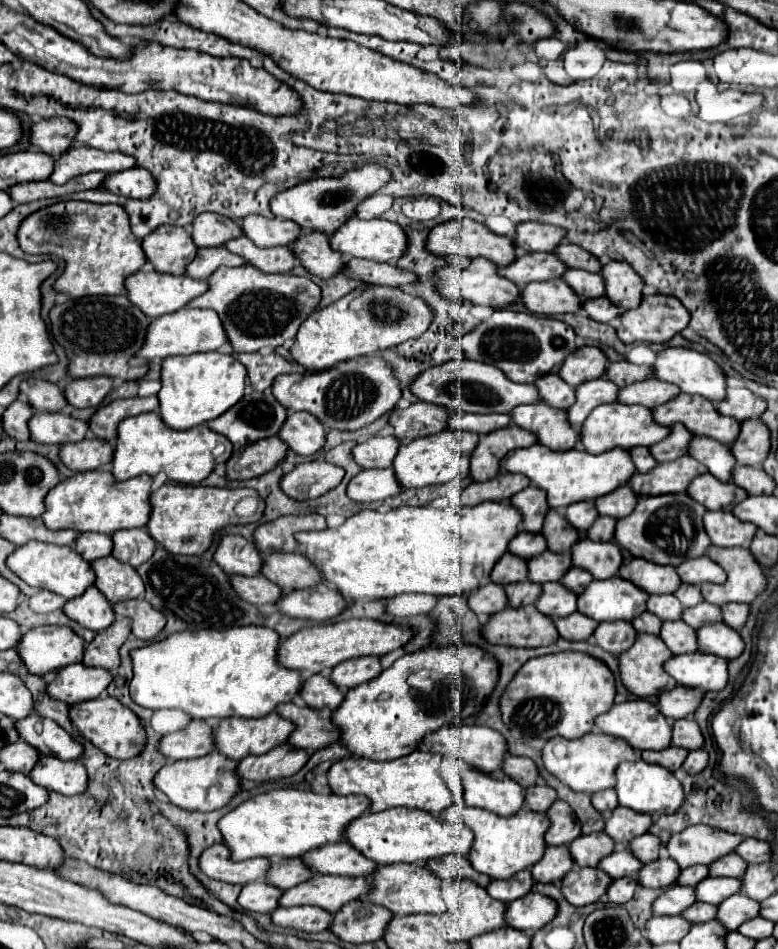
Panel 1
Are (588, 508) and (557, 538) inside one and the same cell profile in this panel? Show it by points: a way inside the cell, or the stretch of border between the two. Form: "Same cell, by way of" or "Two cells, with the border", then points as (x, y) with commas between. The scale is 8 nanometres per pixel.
Two cells, with the border (563, 513), (566, 517), (566, 520), (570, 522), (570, 524), (574, 528), (577, 528), (579, 531), (583, 533)

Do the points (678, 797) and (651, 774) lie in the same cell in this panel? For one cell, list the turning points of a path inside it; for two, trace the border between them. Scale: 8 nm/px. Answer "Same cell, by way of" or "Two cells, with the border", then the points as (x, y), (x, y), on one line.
Same cell, by way of (664, 799)

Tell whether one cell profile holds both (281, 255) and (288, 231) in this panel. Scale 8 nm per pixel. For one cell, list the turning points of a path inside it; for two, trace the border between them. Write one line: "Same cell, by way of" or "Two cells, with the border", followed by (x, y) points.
Two cells, with the border (245, 235), (248, 238), (250, 238), (250, 240), (254, 242), (256, 246), (262, 248), (273, 248), (274, 246), (291, 247)

